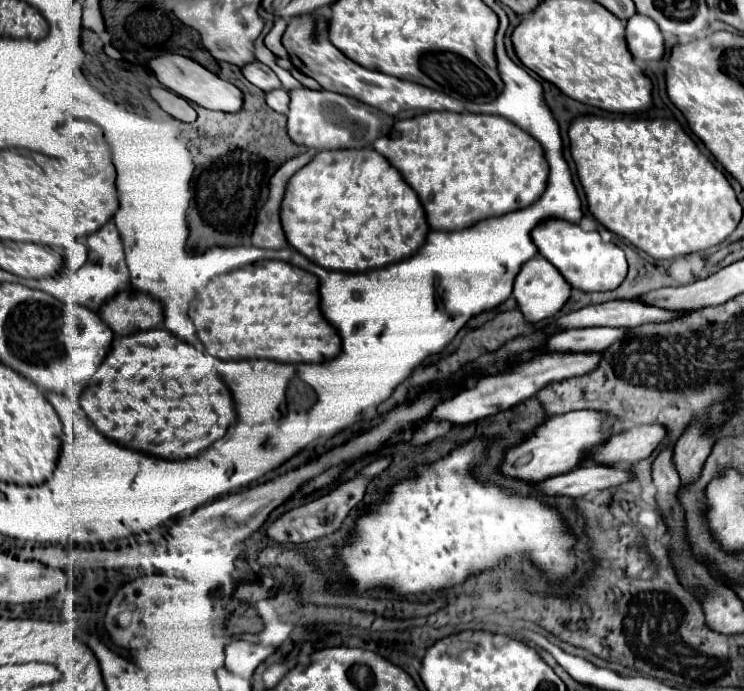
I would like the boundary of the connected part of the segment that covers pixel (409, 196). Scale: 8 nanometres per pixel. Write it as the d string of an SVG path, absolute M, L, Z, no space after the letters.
M372 147L318 151L310 163L288 179L280 205L280 223L288 243L304 257L312 259L312 263L330 271L348 273L386 267L388 263L414 255L430 231L418 195L404 183L402 175L388 163L388 159Z

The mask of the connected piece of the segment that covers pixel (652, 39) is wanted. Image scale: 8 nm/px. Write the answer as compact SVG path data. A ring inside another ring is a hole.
M634 15L626 23L628 49L636 59L658 61L664 55L662 31L646 15Z

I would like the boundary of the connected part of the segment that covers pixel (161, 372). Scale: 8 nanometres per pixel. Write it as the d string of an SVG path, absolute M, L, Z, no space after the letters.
M150 329L128 337L116 337L104 363L86 383L80 395L80 405L96 429L114 443L164 459L194 457L220 439L236 421L232 395L218 377L214 361L214 357L176 339L166 329Z

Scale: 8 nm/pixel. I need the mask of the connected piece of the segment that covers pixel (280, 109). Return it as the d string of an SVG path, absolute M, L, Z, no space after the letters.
M274 89L270 93L266 93L266 103L270 109L274 109L276 113L288 113L288 103L290 97L284 89Z

